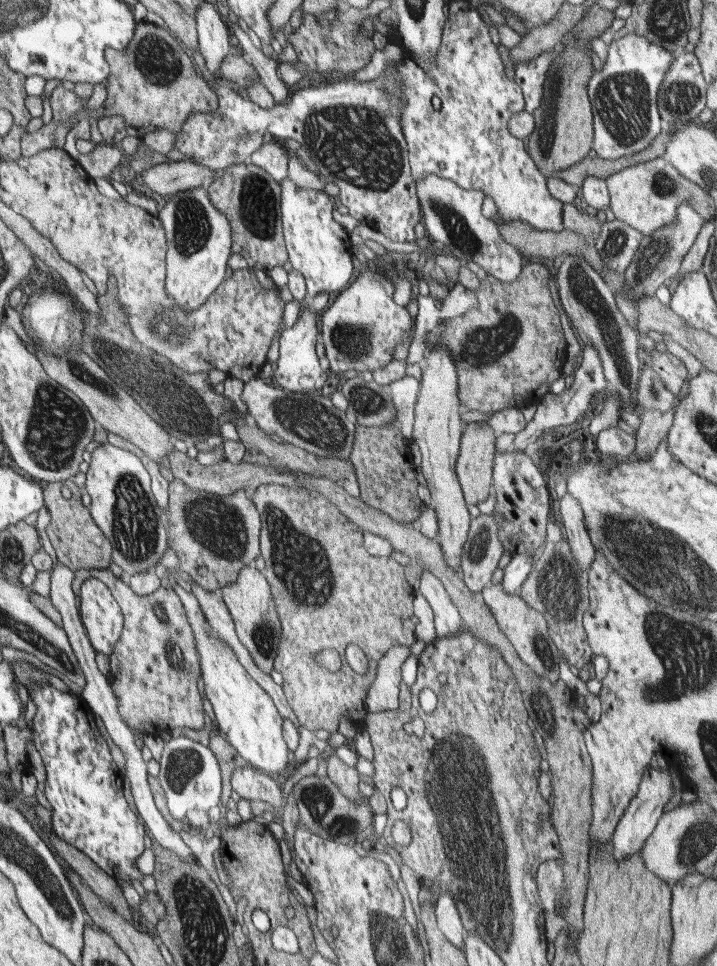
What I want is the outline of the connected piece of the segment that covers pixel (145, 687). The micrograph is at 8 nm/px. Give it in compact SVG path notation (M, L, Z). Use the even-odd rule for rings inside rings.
M108 569L78 570L75 572L73 590L80 600L81 585L90 578L104 582L114 595L120 610L125 614L122 637L116 642L114 652L109 654L110 672L108 678L111 690L118 696L118 711L129 728L140 734L157 735L168 733L177 726L200 730L206 724L203 699L198 692L198 680L201 677L199 658L194 642L192 628L188 624L187 614L181 599L168 588L160 588L148 595L138 595L120 578L116 578Z

